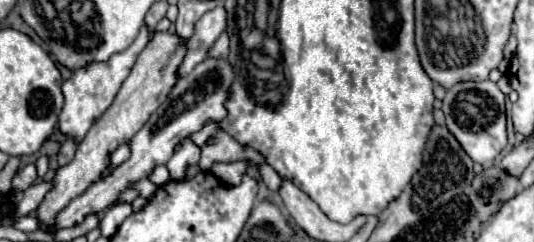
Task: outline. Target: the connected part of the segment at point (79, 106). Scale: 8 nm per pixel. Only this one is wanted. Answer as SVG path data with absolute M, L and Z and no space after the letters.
M144 26L137 36L137 40L121 54L115 54L109 58L107 64L91 64L91 68L81 68L75 70L73 76L63 82L63 96L65 96L65 104L63 110L59 114L59 132L67 138L71 138L75 144L81 144L85 134L89 132L89 128L101 118L101 114L113 104L123 80L129 76L137 54L145 48L145 44L149 42L149 30Z

